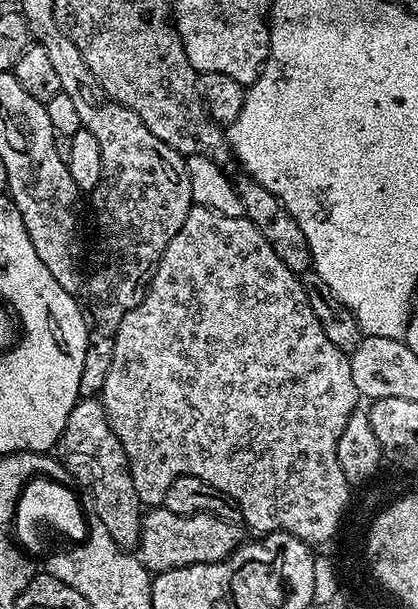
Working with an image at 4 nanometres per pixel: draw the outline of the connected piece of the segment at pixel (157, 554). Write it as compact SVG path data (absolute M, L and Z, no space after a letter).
M152 508L143 515L138 543L140 563L150 572L169 570L170 568L186 568L190 564L210 564L230 556L245 541L246 535L236 527L235 521L217 518L213 514L178 515L165 508Z

